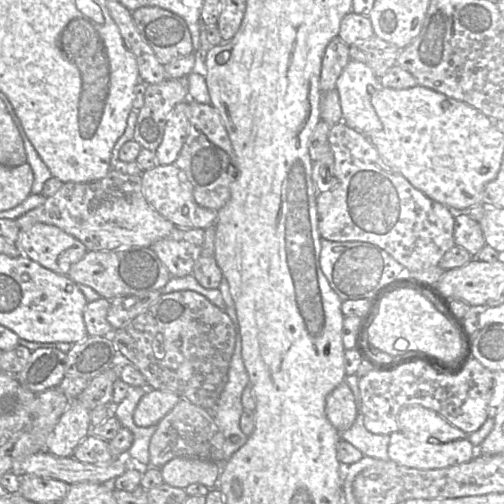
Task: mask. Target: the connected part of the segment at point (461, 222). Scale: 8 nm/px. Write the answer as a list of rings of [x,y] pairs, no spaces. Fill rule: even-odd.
[[[466,212],[454,213],[454,243],[476,257],[486,245],[480,224]]]

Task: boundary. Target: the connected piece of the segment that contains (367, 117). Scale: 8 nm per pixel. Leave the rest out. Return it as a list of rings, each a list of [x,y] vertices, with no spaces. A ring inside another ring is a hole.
[[[350,59],[336,82],[342,121],[366,136],[381,130],[382,123],[371,103],[371,94],[381,87],[369,66]]]

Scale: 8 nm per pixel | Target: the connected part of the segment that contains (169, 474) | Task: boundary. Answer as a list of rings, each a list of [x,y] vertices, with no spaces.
[[[177,457],[161,468],[165,484],[185,489],[193,483],[199,483],[208,489],[218,488],[218,479],[222,465],[211,460]]]

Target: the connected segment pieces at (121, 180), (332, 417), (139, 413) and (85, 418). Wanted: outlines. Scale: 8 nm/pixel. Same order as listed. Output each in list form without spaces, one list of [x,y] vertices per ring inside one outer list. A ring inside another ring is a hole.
[[[114,169],[104,178],[91,183],[64,183],[42,205],[15,220],[20,229],[29,228],[35,223],[56,226],[81,241],[88,251],[116,250],[132,246],[150,247],[157,240],[168,236],[176,227],[149,205],[142,192],[141,175],[128,175]]]
[[[345,381],[326,397],[326,417],[339,432],[353,425],[358,412],[359,404]]]
[[[148,389],[133,413],[133,421],[139,427],[157,425],[181,400],[168,391]]]
[[[71,400],[55,425],[45,450],[58,457],[73,457],[74,450],[90,431],[90,411],[78,400]]]

